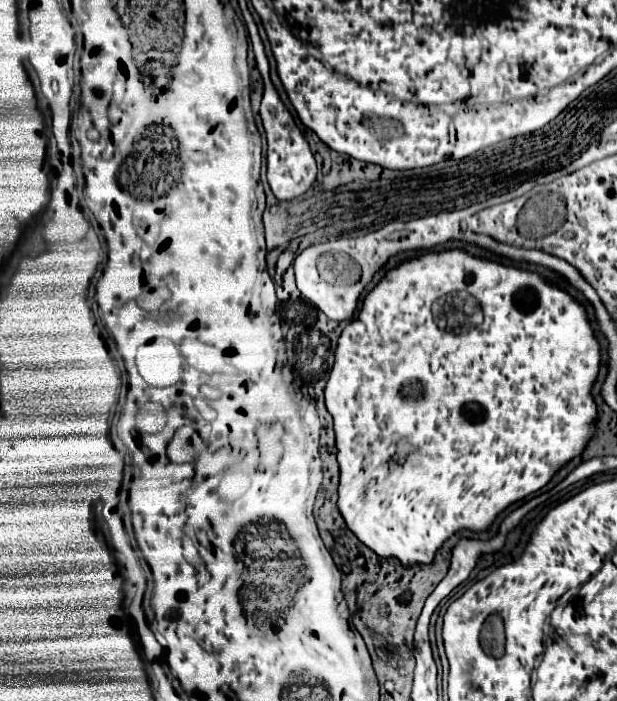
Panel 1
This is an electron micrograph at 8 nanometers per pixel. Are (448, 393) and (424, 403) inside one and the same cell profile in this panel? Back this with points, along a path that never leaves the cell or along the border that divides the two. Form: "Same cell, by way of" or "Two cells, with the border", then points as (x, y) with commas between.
Same cell, by way of (435, 395)

